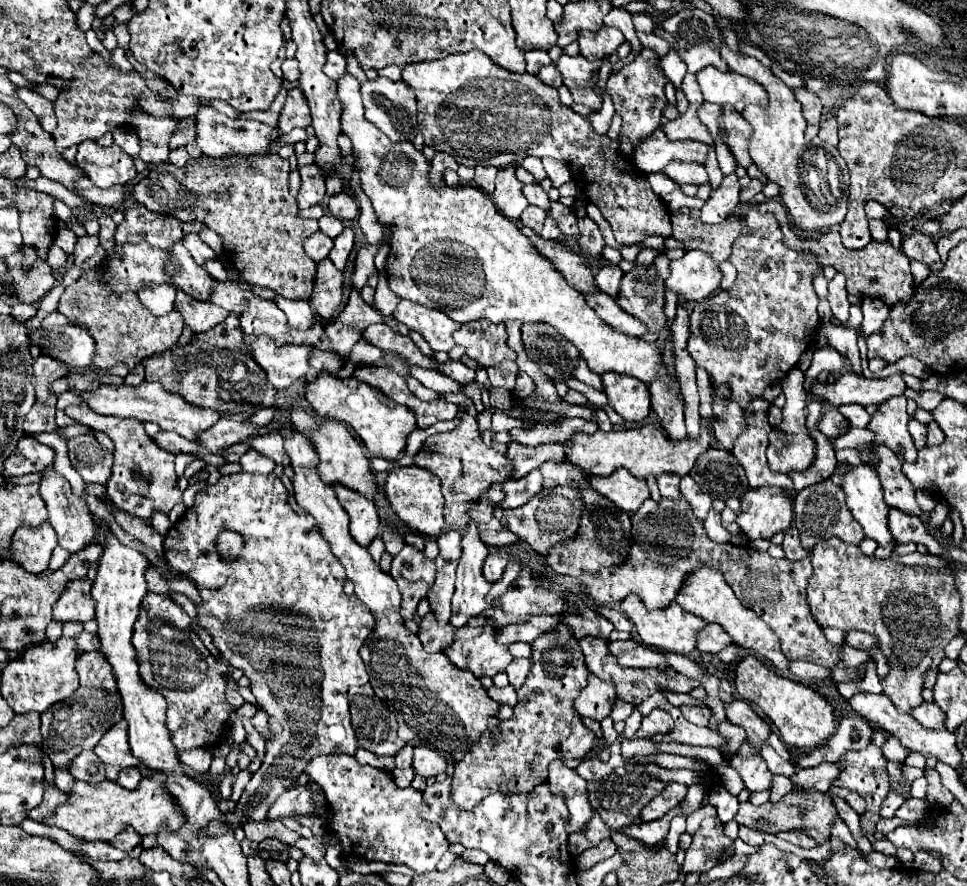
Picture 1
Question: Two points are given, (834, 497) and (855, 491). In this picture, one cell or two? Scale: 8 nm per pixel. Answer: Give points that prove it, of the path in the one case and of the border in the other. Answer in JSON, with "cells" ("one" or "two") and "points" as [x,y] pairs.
{"cells":"two","points":[[840,468],[841,489],[844,491],[846,504],[852,516],[864,529],[866,537]]}

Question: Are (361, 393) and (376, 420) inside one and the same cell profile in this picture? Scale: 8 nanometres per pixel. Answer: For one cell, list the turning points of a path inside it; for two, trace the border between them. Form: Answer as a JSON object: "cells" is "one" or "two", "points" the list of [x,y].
{"cells":"one","points":[[377,417]]}

